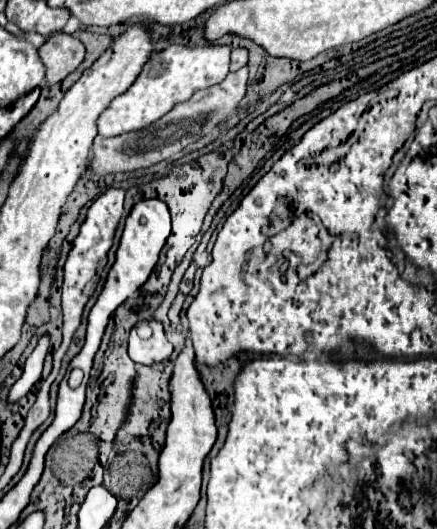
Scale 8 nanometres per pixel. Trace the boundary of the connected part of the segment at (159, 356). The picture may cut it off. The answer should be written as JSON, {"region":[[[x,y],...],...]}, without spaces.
{"region":[[[147,321],[147,323],[153,329],[149,339],[141,339],[137,335],[137,327],[131,329],[131,335],[129,335],[129,357],[135,363],[141,363],[141,365],[163,363],[163,361],[167,361],[171,357],[173,345],[165,337],[163,325],[159,321]]]}

